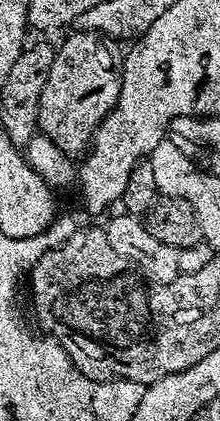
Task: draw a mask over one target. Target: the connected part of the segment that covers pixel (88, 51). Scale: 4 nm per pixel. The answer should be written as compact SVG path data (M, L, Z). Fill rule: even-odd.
M76 30L56 46L46 88L42 88L40 111L36 121L39 133L47 136L65 152L87 151L102 119L116 108L120 99L121 63L101 35L90 30Z

